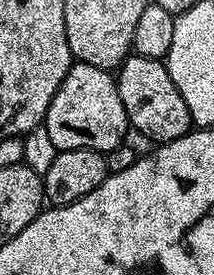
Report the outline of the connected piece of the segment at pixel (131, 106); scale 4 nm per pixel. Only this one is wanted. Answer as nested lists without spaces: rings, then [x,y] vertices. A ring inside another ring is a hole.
[[[132,54],[119,65],[117,83],[121,102],[125,102],[127,123],[132,129],[139,131],[143,138],[167,144],[170,140],[181,138],[192,131],[189,106],[185,106],[181,90],[173,86],[173,78],[169,78],[169,70],[163,60]]]

